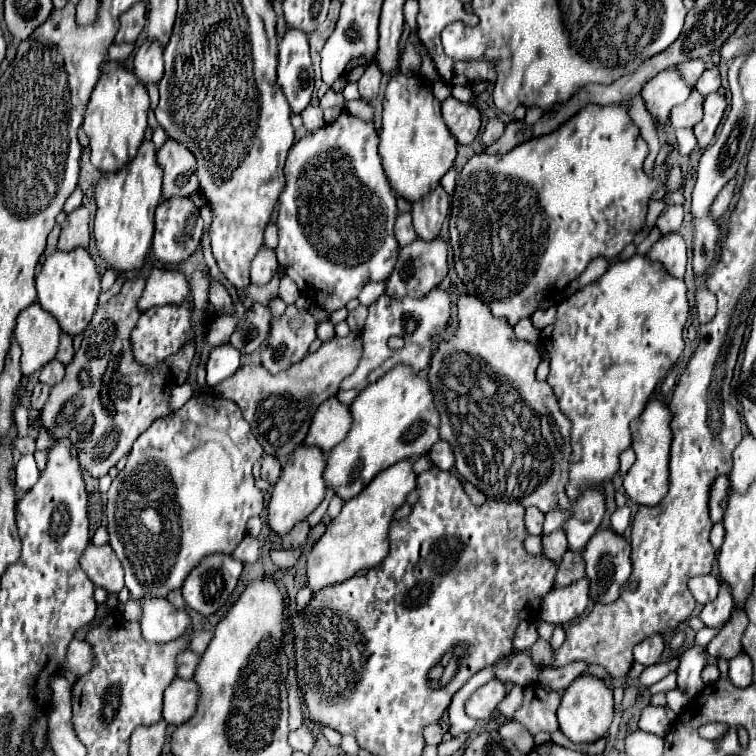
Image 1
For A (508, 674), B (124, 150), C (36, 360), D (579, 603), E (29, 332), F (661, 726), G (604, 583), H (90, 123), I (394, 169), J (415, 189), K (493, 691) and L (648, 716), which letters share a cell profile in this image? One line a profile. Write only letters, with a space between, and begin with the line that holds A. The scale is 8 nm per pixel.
A
B H
C E
D
F L
G
I J
K

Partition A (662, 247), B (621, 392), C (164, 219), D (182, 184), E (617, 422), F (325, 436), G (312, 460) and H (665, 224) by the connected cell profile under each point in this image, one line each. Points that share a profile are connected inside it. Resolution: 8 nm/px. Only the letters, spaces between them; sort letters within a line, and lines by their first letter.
A
B E
C
D
F
G
H

